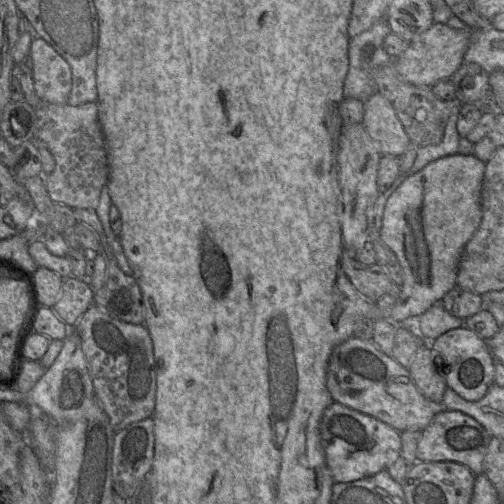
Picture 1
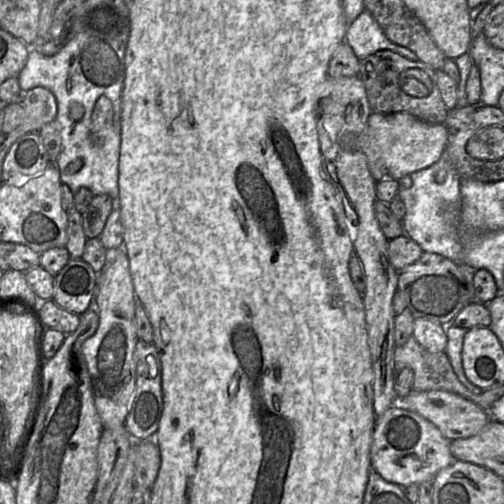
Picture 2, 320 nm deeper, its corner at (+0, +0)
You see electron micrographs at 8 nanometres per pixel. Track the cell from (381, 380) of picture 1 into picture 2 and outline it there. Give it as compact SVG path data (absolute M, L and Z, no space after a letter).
M412 389L407 396L396 397L392 407L416 412L432 422L448 440L477 435L492 418L489 411L474 402L443 390L415 391Z

